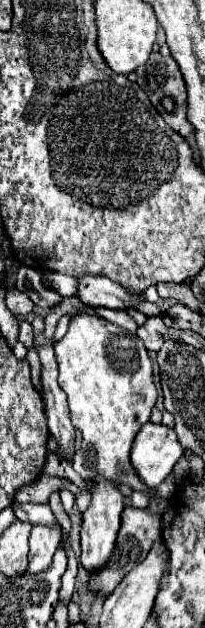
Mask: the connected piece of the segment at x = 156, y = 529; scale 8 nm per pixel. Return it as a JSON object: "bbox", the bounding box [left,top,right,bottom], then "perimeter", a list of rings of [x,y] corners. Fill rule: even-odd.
{"bbox":[90,506,162,596],"perimeter":[[[134,506],[124,508],[124,512],[122,512],[122,528],[120,528],[120,534],[118,534],[118,548],[116,548],[114,556],[110,558],[110,564],[106,568],[102,568],[102,572],[96,572],[94,576],[90,576],[90,588],[108,596],[114,590],[114,586],[122,580],[122,576],[126,572],[130,572],[130,568],[134,568],[136,564],[140,564],[146,558],[146,554],[150,552],[150,546],[160,536],[162,536],[162,520],[160,520],[160,516],[152,514],[148,508],[144,508],[144,510],[134,508]]]}

